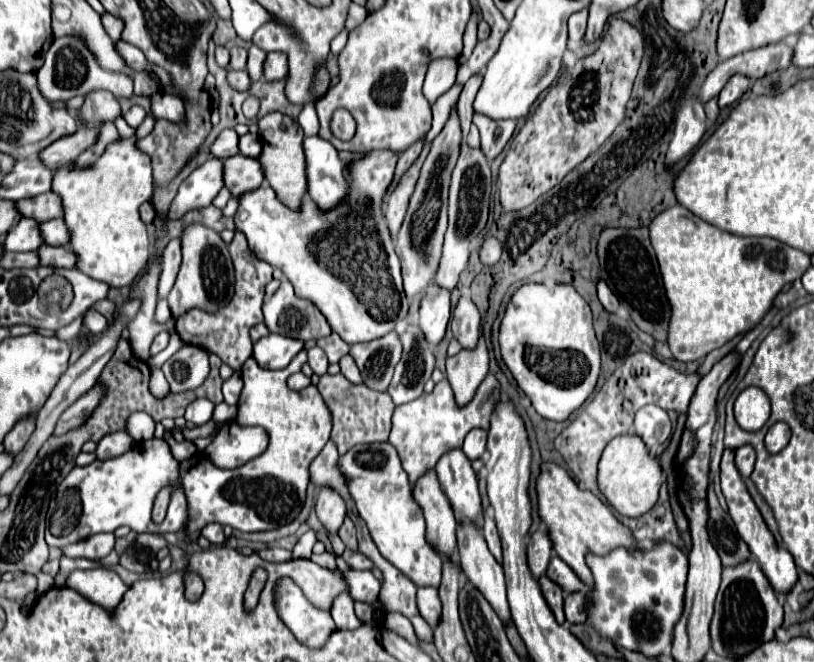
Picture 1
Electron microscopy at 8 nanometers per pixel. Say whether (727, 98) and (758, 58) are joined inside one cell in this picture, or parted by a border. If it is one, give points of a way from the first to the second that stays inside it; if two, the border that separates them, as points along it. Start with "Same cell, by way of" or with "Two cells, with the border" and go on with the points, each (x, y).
Two cells, with the border (718, 98), (723, 87), (735, 75), (744, 75), (752, 80), (753, 83)

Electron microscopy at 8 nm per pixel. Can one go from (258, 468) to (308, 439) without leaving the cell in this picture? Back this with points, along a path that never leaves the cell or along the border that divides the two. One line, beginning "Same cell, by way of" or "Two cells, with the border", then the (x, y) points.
Same cell, by way of (284, 450)

